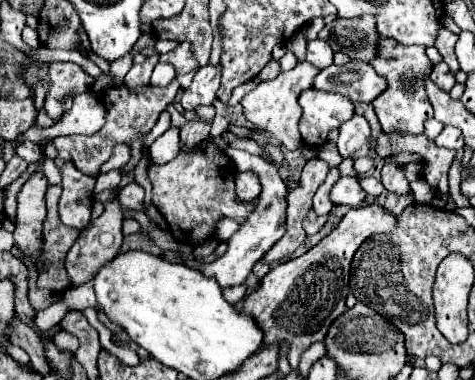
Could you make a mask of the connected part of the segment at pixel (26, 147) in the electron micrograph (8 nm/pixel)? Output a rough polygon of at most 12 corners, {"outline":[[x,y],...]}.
{"outline":[[20,143],[16,147],[24,161],[40,161],[42,149],[40,145]]}

